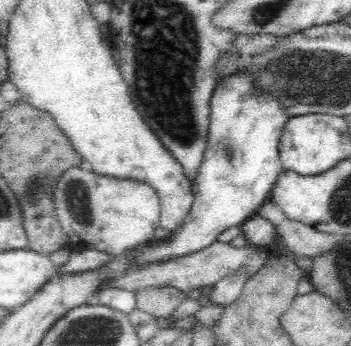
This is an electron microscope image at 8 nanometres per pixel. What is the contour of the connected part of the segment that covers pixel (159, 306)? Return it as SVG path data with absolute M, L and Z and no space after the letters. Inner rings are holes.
M171 287L146 288L134 293L136 307L152 317L169 318L177 307L188 299L188 293Z

